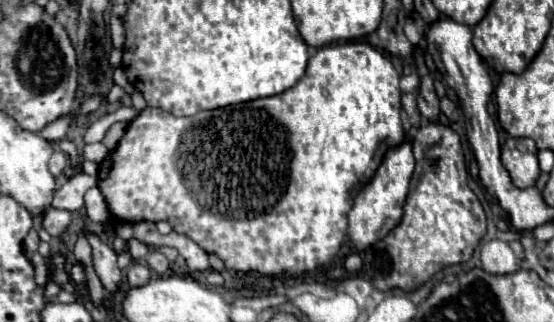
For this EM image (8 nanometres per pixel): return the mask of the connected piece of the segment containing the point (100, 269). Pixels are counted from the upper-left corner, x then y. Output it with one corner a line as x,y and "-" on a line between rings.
92,233
88,235
88,241
90,241
92,249
94,249
94,253
92,253
93,268
103,287
112,293
118,291
122,283
122,273
120,273
120,269
116,265
114,249
110,249
100,237
96,237

